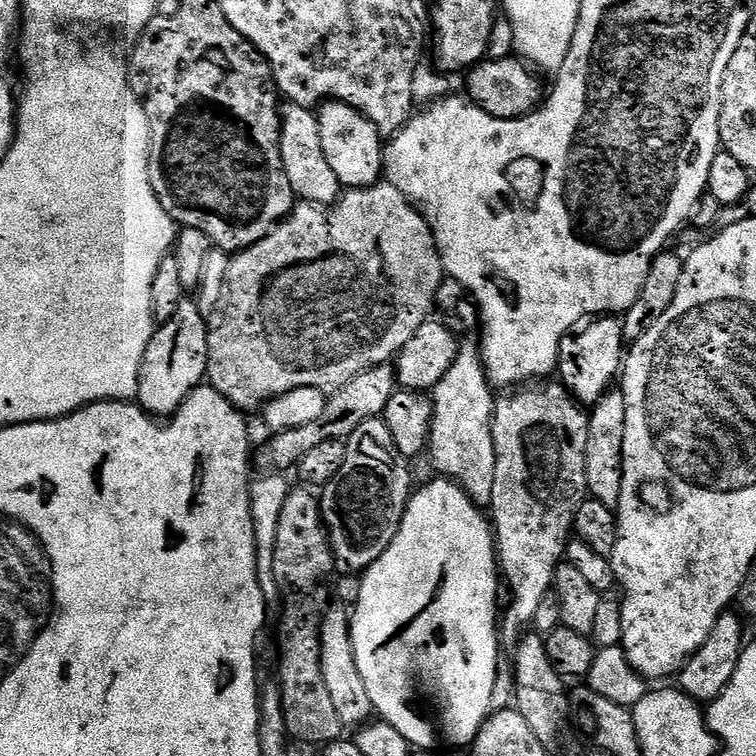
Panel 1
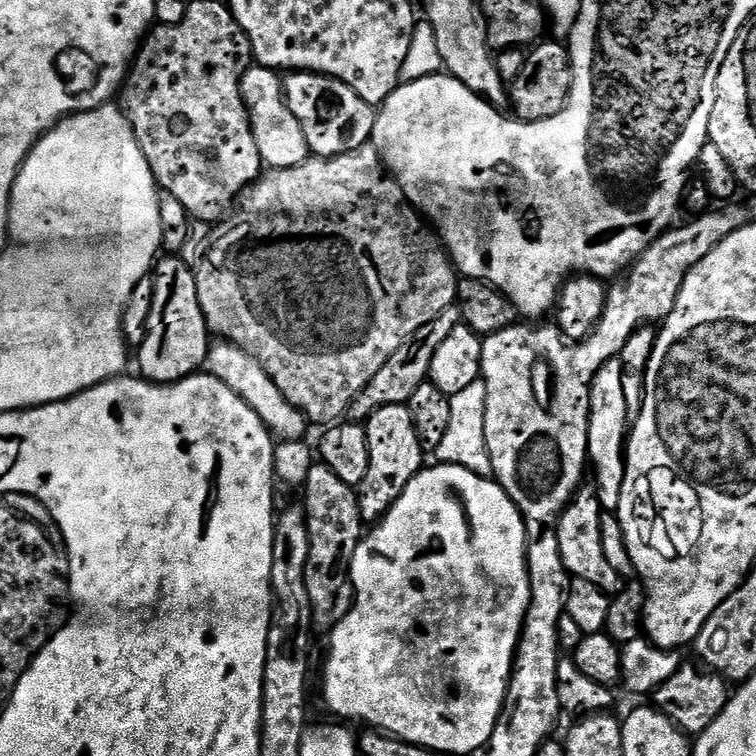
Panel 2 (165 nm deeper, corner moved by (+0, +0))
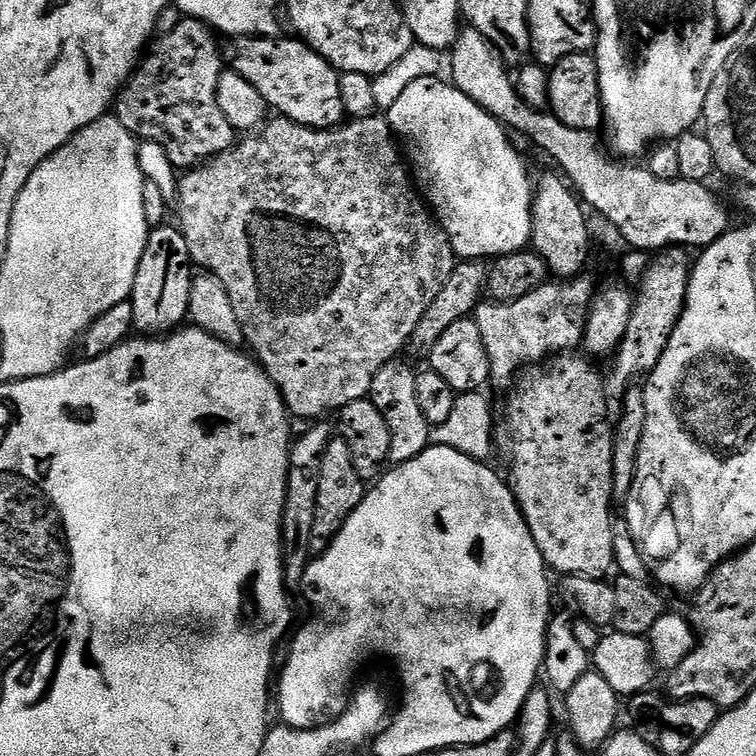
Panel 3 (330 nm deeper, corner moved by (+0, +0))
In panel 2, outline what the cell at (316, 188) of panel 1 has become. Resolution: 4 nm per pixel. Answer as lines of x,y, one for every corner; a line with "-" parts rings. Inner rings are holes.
253,66
240,83
242,98
248,108
254,140
258,142
258,154
269,169
302,166
310,158
306,134
298,126
298,118
290,110
284,98
284,82
279,71

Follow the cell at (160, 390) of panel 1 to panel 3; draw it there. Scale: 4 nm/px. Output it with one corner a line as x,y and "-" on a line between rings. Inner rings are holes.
153,227
148,233
142,262
138,262
138,274
134,278
130,297
134,310
135,331
148,338
177,331
188,320
193,275
194,265
190,258
190,250
179,227

